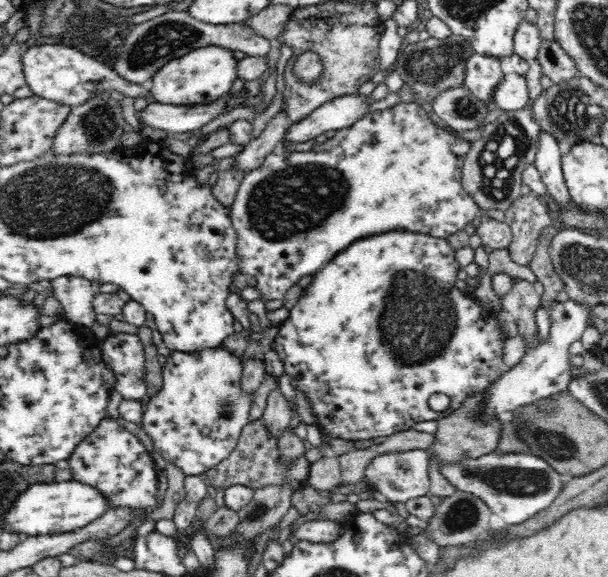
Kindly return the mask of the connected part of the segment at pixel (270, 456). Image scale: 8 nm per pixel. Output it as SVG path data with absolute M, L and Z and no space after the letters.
M262 417L254 422L248 423L239 436L235 449L217 467L209 469L205 473L207 484L216 487L226 488L232 485L242 485L251 487L253 490L261 489L266 485L282 484L283 482L293 485L294 489L299 489L305 484L310 470L309 463L301 457L293 469L285 469L278 463L278 444L272 437L268 437L266 428L262 424Z

